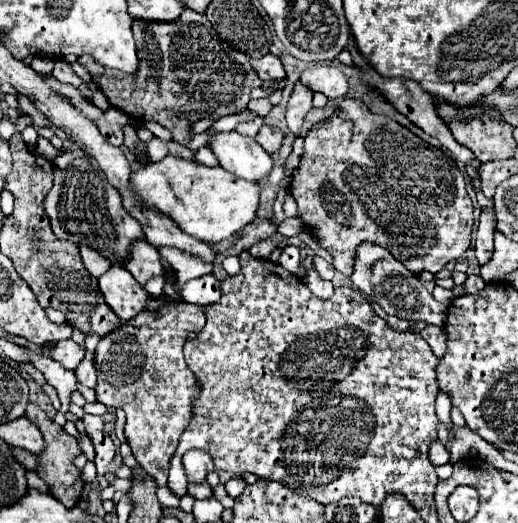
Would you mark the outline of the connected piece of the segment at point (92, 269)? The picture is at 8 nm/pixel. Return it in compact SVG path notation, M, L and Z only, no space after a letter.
M80 247L80 255L84 261L84 267L88 269L88 273L92 277L100 277L110 269L110 261L104 259L102 255L98 255L98 251L92 251L90 247Z

